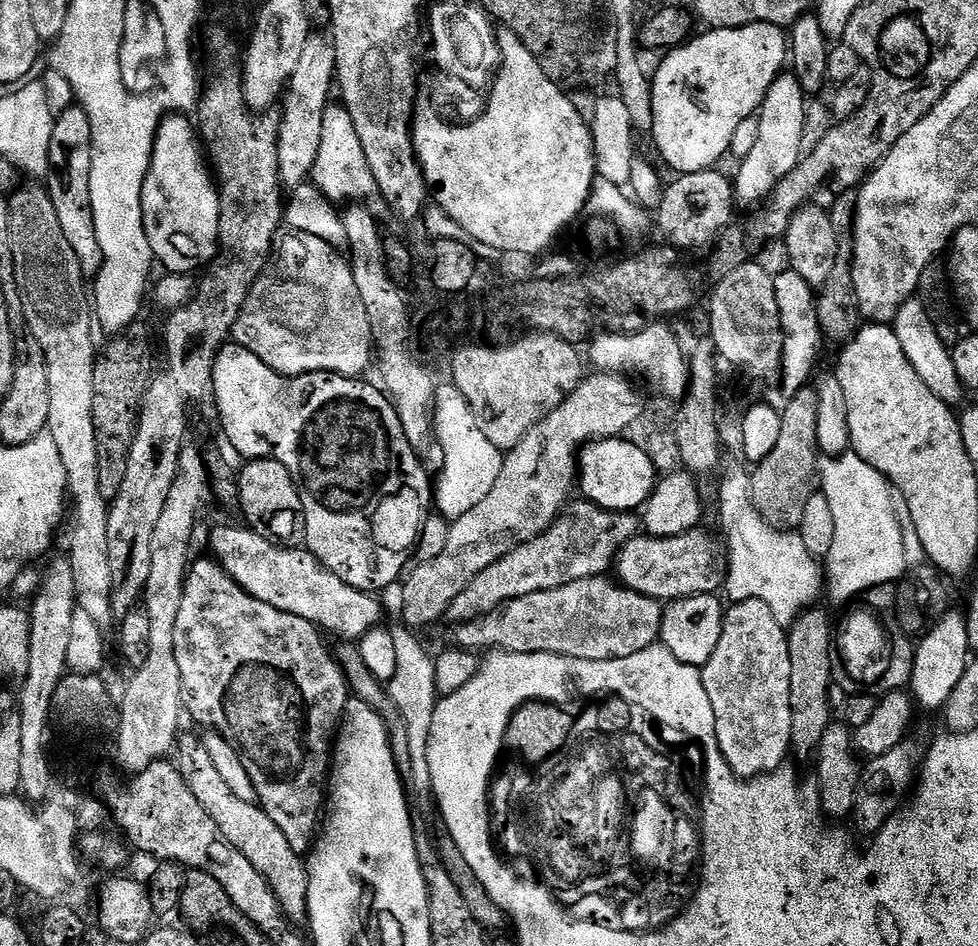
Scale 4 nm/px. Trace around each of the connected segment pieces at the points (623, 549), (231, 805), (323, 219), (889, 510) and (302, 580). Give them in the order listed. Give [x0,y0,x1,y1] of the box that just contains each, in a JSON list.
[[614,531,726,602],[174,732,308,926],[284,103,377,249],[820,450,925,604],[211,524,381,642]]

